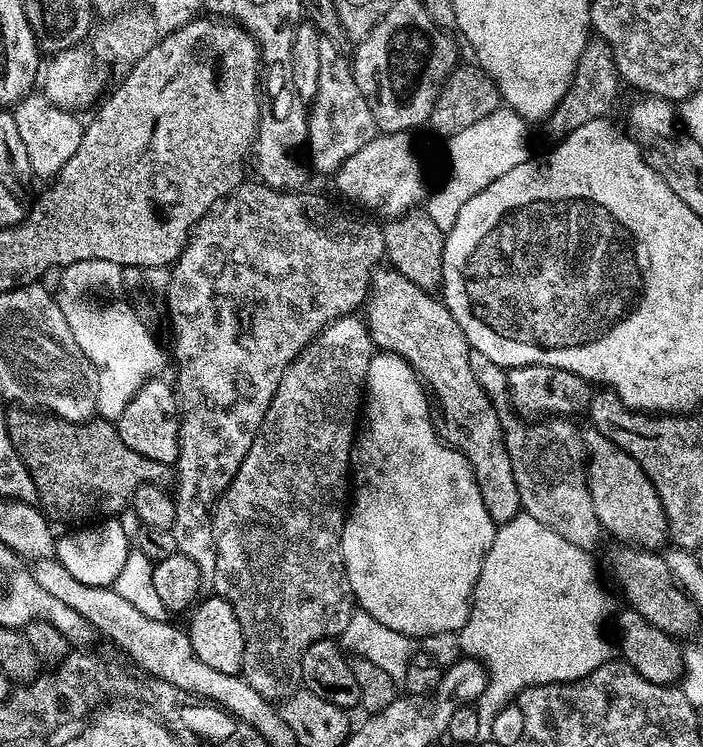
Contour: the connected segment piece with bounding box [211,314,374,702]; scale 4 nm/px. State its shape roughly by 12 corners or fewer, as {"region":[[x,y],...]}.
{"region":[[374,345],[282,374],[211,520],[262,698],[354,611],[340,539]]}

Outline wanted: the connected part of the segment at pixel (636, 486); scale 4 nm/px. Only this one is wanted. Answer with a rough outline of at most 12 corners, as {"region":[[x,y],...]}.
{"region":[[585,428],[586,483],[601,529],[660,550],[668,520],[652,480]]}

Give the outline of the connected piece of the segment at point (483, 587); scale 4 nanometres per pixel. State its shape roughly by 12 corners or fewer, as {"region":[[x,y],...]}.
{"region":[[499,525],[460,651],[481,729],[607,664],[591,551]]}

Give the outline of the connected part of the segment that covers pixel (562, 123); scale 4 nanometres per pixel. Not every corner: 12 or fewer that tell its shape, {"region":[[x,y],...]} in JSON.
{"region":[[589,39],[562,102],[555,138],[605,119],[622,88],[607,44]]}

